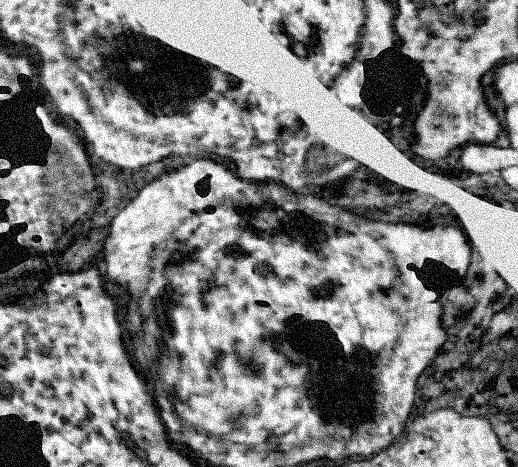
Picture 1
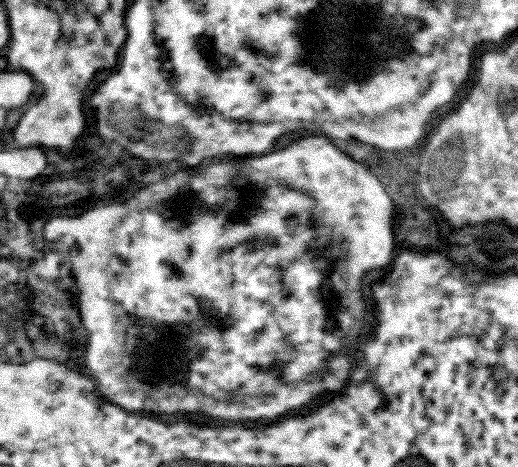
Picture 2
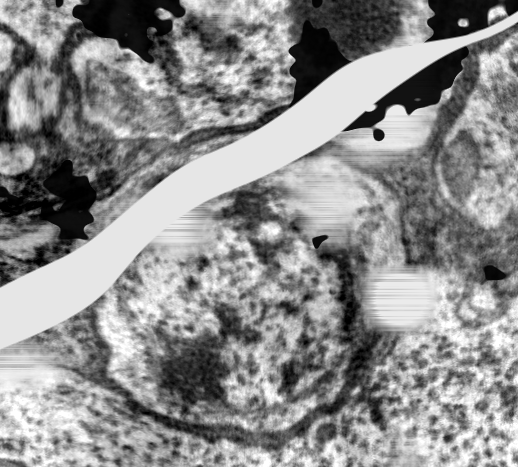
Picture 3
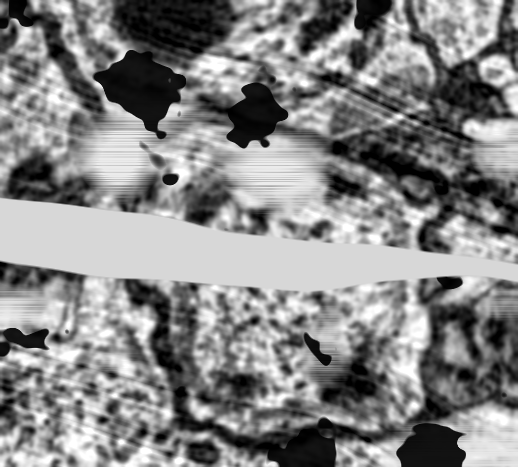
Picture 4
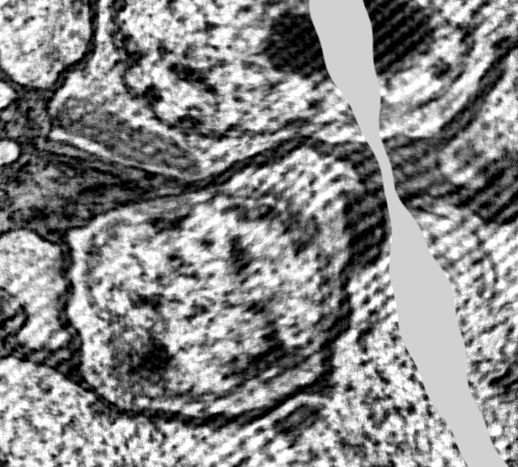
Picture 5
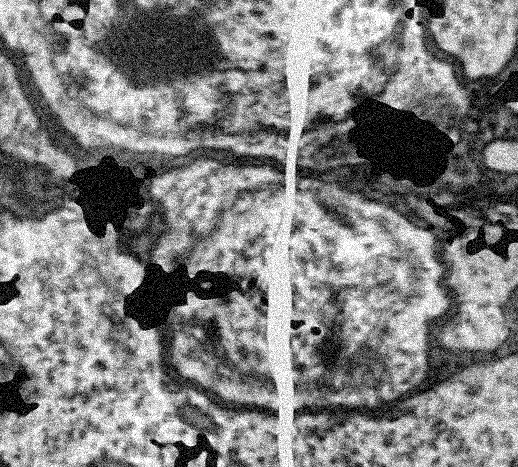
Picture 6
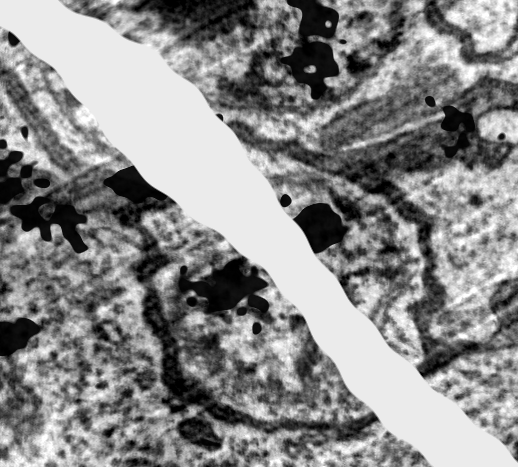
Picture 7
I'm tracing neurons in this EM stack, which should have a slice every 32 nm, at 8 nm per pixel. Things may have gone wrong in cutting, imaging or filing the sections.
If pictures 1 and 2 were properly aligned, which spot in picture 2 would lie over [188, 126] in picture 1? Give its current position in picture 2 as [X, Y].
[327, 97]

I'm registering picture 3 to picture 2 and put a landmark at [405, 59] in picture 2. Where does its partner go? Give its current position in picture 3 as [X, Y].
[393, 39]

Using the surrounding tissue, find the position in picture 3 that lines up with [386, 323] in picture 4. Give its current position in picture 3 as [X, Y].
[141, 318]

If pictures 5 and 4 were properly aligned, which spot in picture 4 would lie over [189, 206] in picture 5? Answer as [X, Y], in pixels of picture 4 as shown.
[327, 171]

